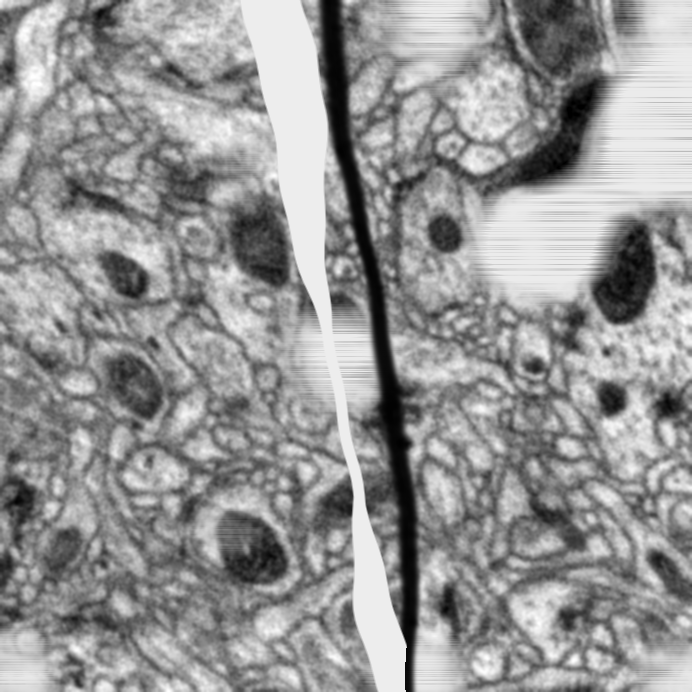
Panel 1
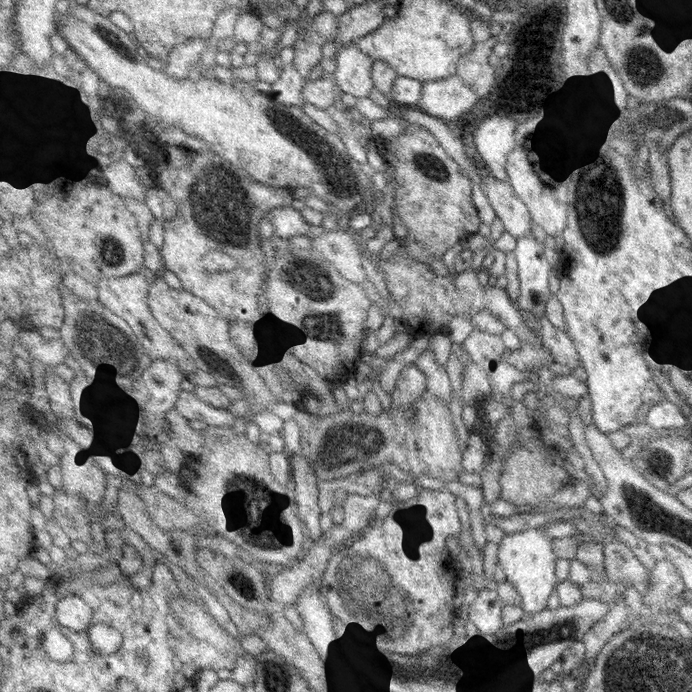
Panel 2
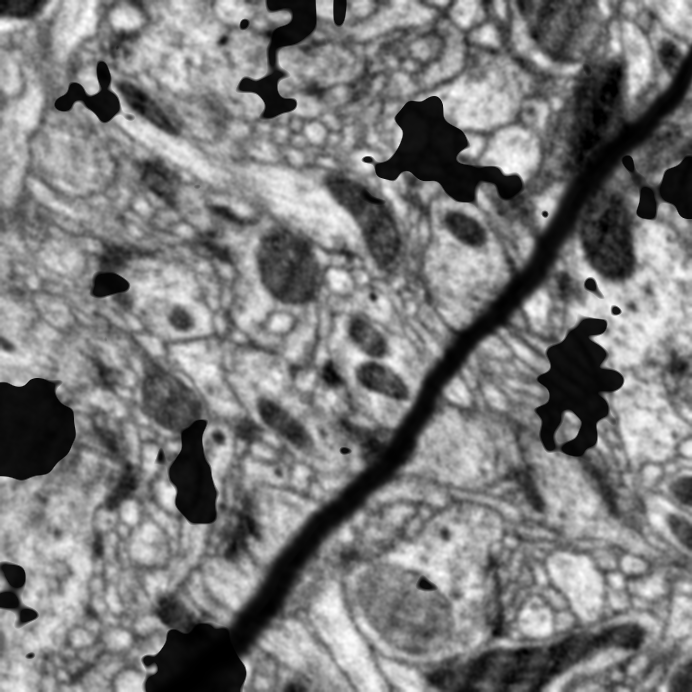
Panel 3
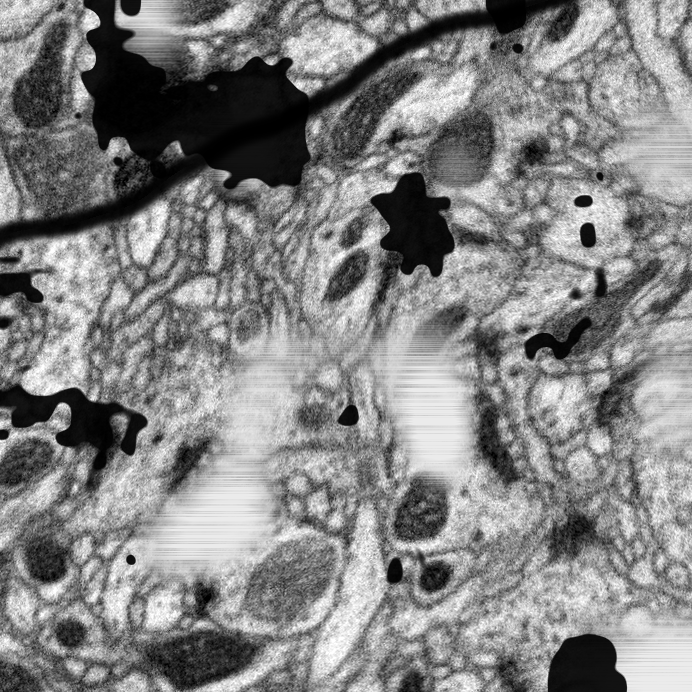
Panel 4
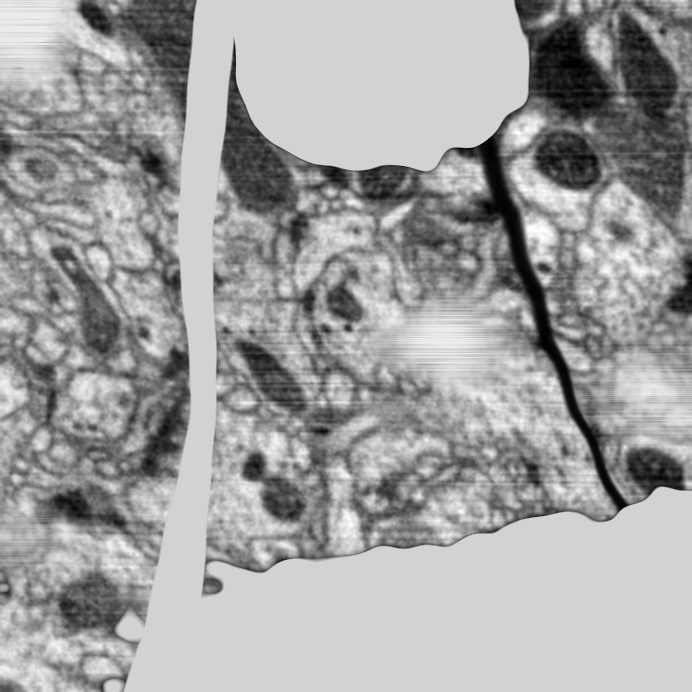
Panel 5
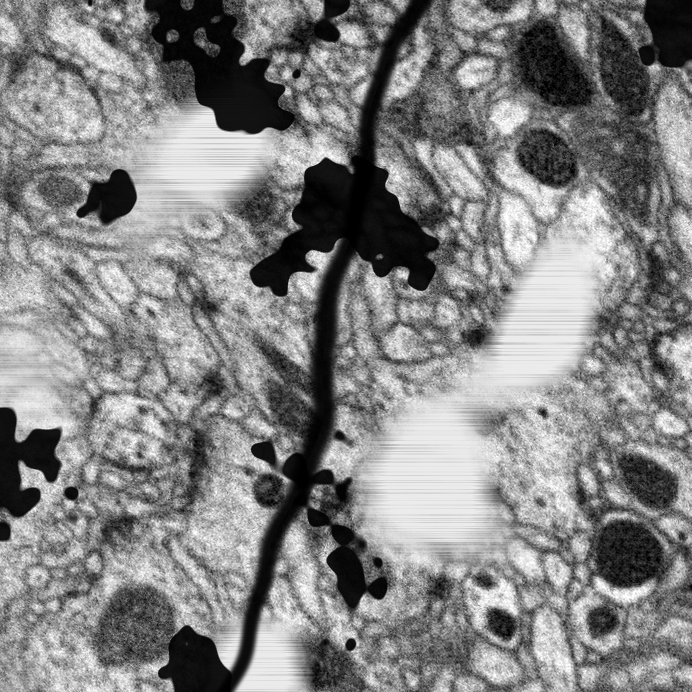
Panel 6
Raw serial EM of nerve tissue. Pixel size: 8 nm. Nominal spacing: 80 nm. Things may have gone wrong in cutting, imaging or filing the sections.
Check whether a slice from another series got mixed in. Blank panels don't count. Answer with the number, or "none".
none

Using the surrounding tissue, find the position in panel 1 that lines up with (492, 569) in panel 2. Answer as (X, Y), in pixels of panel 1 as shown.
(503, 620)

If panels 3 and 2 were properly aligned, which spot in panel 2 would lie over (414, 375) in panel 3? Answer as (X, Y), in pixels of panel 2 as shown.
(359, 320)

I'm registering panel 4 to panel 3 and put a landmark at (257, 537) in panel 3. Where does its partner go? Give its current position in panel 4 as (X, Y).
(481, 457)

